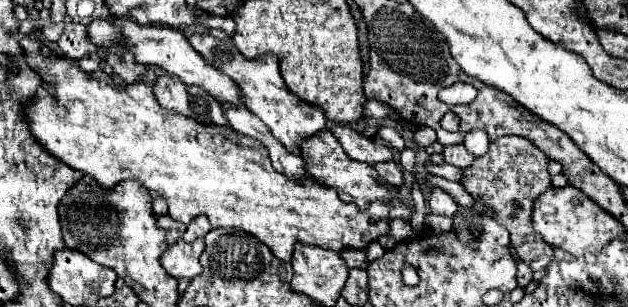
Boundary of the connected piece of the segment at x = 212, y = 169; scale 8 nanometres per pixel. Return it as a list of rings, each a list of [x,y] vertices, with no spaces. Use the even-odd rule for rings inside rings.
[[[31,36],[22,37],[20,44],[30,56],[27,63],[32,69],[39,71],[44,67],[56,76],[67,73],[67,76],[53,80],[55,84],[53,100],[49,92],[39,88],[37,98],[25,106],[27,122],[33,136],[53,156],[69,164],[73,170],[93,176],[103,188],[113,188],[119,180],[125,178],[137,178],[147,190],[157,192],[161,198],[165,198],[169,206],[169,216],[173,220],[189,224],[193,218],[203,214],[211,220],[213,228],[215,226],[237,228],[255,236],[283,262],[291,260],[295,242],[319,246],[339,254],[347,248],[365,250],[371,242],[377,242],[379,236],[389,234],[391,204],[371,202],[363,210],[357,204],[343,202],[337,196],[337,192],[327,186],[315,182],[299,184],[271,166],[267,148],[263,148],[259,140],[247,140],[247,136],[239,136],[237,132],[231,132],[231,128],[227,126],[213,126],[213,124],[205,126],[187,116],[179,116],[177,112],[159,108],[153,88],[149,84],[137,82],[119,88],[113,86],[109,76],[103,72],[87,74],[73,61],[53,58],[52,53],[46,51],[42,43]],[[39,51],[44,56],[42,66],[38,64],[38,59],[32,57]]]

